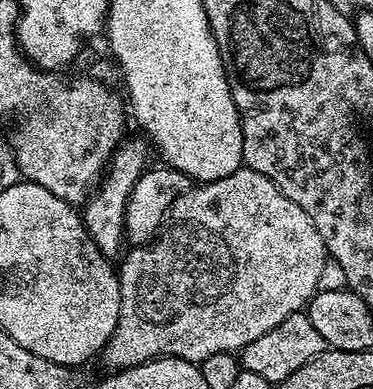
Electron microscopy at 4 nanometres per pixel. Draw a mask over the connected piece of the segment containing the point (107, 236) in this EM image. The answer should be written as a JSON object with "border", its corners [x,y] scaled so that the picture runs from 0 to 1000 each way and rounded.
{"border":[[[383,352],[378,355],[359,357],[354,368],[346,362],[303,404],[287,429],[284,455],[265,470],[255,496],[220,530],[225,589],[236,596],[244,630],[271,643],[279,661],[292,668],[308,666],[308,653],[316,650],[314,656],[319,656],[335,640],[332,548],[338,545],[343,506],[365,465],[386,450],[389,437],[399,434],[402,427],[402,414],[397,416],[397,380],[402,386],[402,375]]]}

